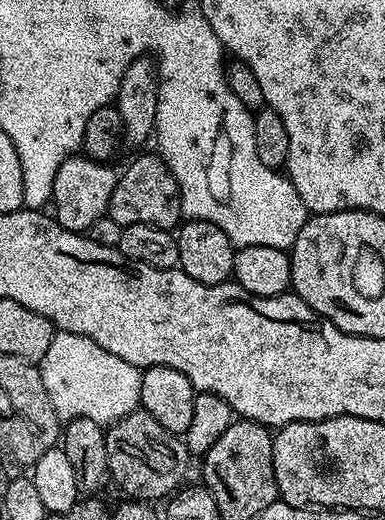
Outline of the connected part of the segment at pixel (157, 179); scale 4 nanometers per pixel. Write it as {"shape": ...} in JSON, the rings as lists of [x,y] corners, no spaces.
{"shape":[[[143,153],[140,157],[133,158],[128,163],[127,170],[116,176],[113,195],[109,195],[107,216],[113,219],[113,223],[121,223],[123,226],[145,223],[153,227],[174,230],[183,217],[179,184],[177,179],[173,179],[162,157],[151,153]]]}

